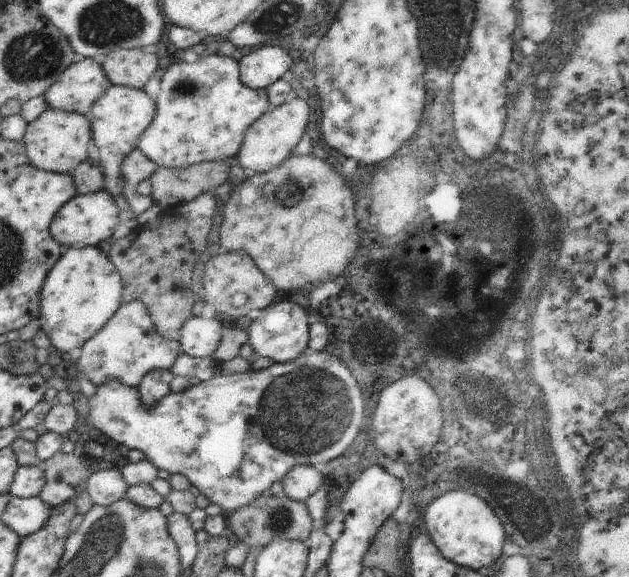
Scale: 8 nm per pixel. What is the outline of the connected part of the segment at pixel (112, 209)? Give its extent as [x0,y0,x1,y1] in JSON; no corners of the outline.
[50,190,119,246]

